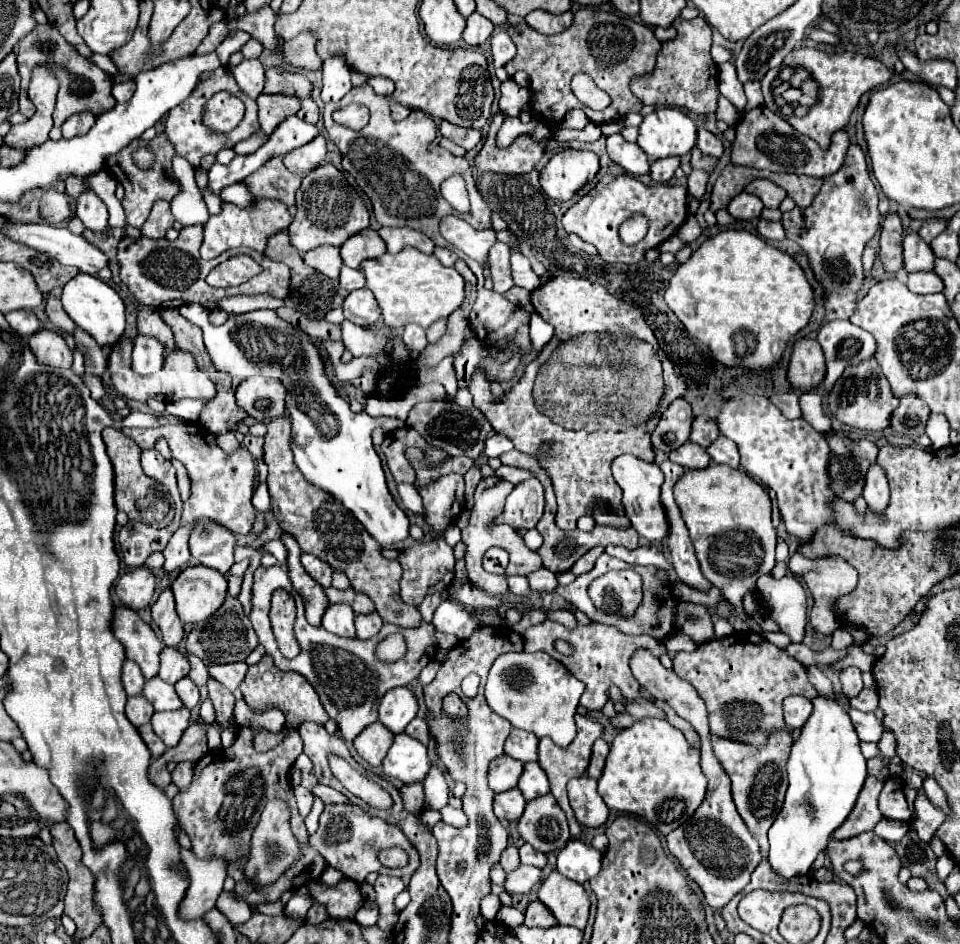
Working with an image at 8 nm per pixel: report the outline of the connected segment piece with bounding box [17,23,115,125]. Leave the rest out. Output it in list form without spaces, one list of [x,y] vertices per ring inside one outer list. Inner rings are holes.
[[[37,25],[29,35],[25,35],[17,45],[17,65],[21,73],[21,95],[19,95],[19,113],[25,117],[33,115],[33,101],[27,95],[27,87],[31,81],[31,73],[37,65],[47,65],[53,69],[53,73],[59,79],[59,95],[57,95],[57,107],[53,113],[55,125],[63,125],[67,117],[79,111],[93,111],[95,115],[101,115],[103,111],[111,109],[115,105],[115,99],[111,95],[111,79],[105,71],[101,71],[97,65],[93,65],[89,59],[81,57],[73,45],[69,45],[53,25]]]

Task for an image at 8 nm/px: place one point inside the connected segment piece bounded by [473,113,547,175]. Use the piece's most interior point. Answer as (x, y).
(525, 153)

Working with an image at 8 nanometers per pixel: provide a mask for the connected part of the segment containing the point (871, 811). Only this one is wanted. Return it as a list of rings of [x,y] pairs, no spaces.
[[[877,777],[865,779],[865,785],[859,793],[855,809],[849,813],[849,817],[843,821],[843,825],[833,833],[833,839],[849,839],[859,833],[871,831],[883,819],[883,815],[879,813],[879,807],[877,807],[881,789],[883,789],[883,781],[879,781]]]

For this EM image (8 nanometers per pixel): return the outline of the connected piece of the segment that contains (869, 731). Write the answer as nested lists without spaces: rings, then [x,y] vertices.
[[[849,709],[849,717],[861,741],[879,741],[883,733],[883,723],[873,713],[863,713],[857,709]]]

